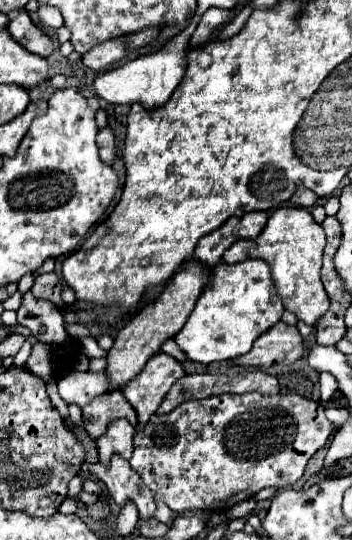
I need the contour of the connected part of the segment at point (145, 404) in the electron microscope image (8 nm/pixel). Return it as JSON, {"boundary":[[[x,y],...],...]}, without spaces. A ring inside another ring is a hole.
{"boundary":[[[157,352],[145,364],[141,374],[121,388],[123,396],[137,412],[137,420],[139,420],[137,430],[141,430],[149,422],[149,418],[157,412],[161,400],[165,398],[167,390],[183,376],[185,376],[185,370],[175,358],[171,358],[169,354]]]}

